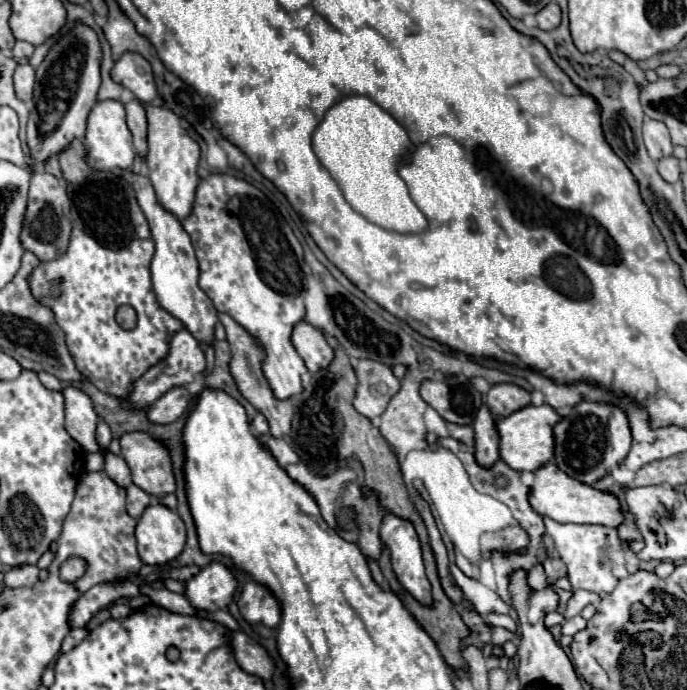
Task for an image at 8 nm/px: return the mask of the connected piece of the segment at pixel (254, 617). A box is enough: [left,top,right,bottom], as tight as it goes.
[237,579,281,629]

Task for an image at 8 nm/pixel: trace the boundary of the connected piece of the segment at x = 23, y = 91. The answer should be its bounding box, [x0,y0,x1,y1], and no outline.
[13,63,35,101]

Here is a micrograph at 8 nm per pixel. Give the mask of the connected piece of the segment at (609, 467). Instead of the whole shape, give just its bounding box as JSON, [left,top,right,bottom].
[553,401,631,485]

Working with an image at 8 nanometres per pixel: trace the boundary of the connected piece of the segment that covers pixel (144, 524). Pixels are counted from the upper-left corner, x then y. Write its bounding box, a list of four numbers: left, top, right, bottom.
[137,503,185,565]

